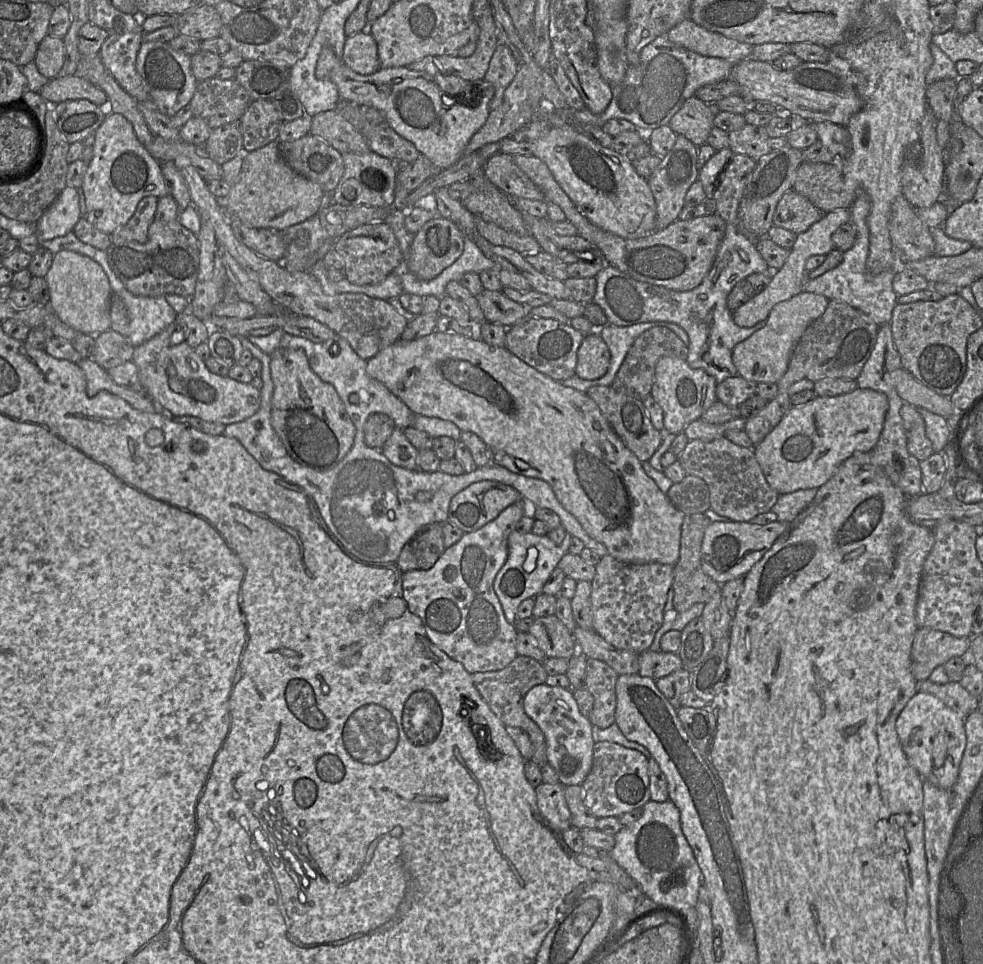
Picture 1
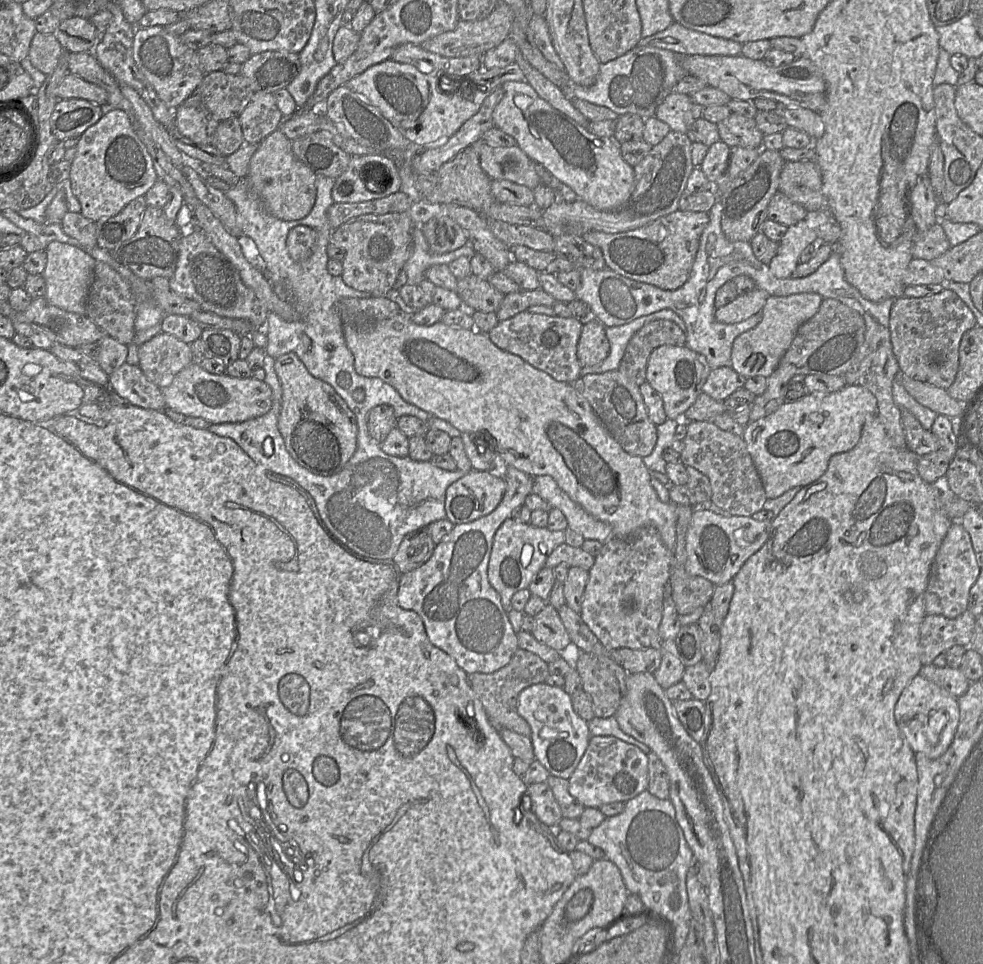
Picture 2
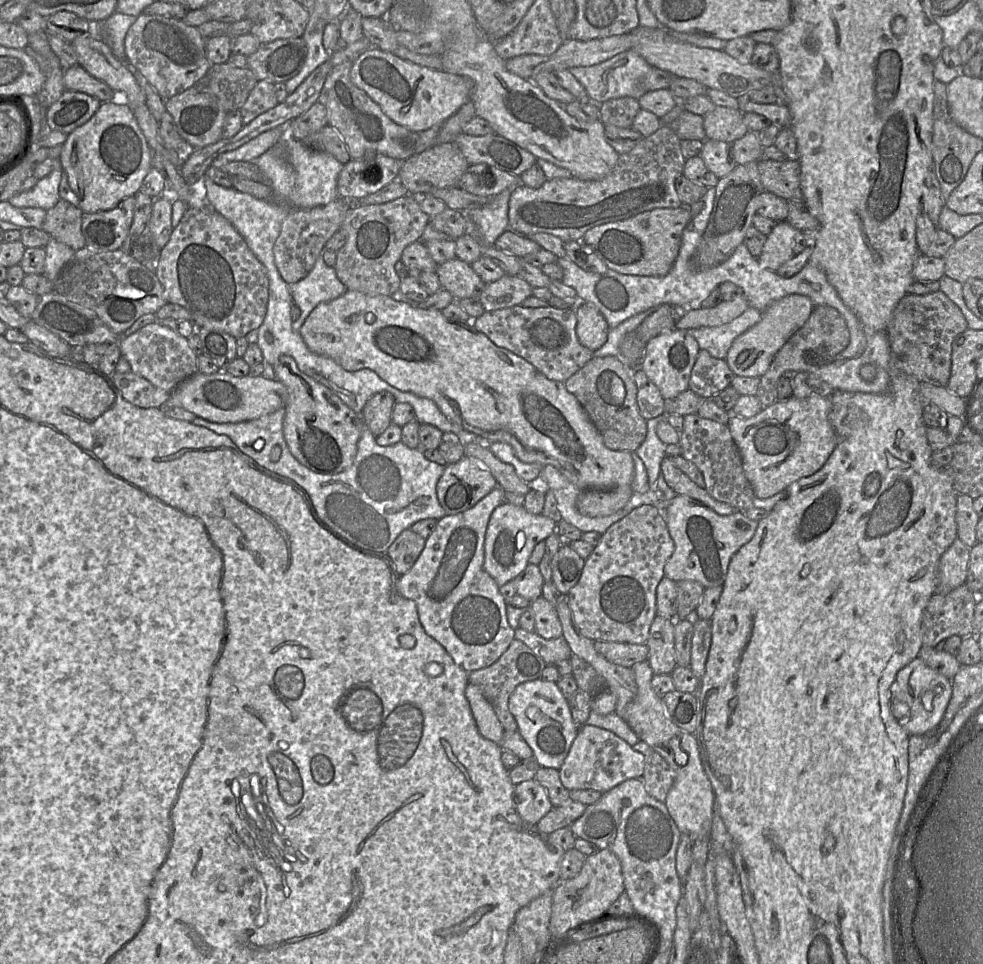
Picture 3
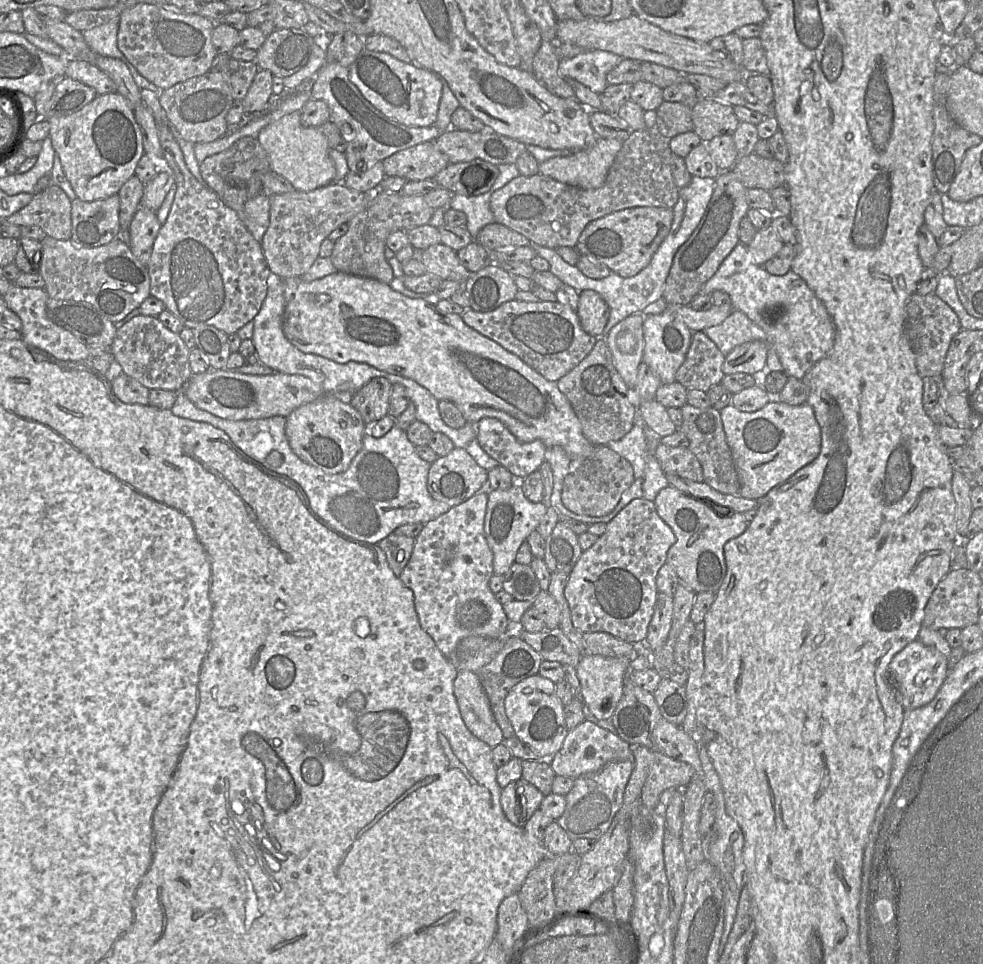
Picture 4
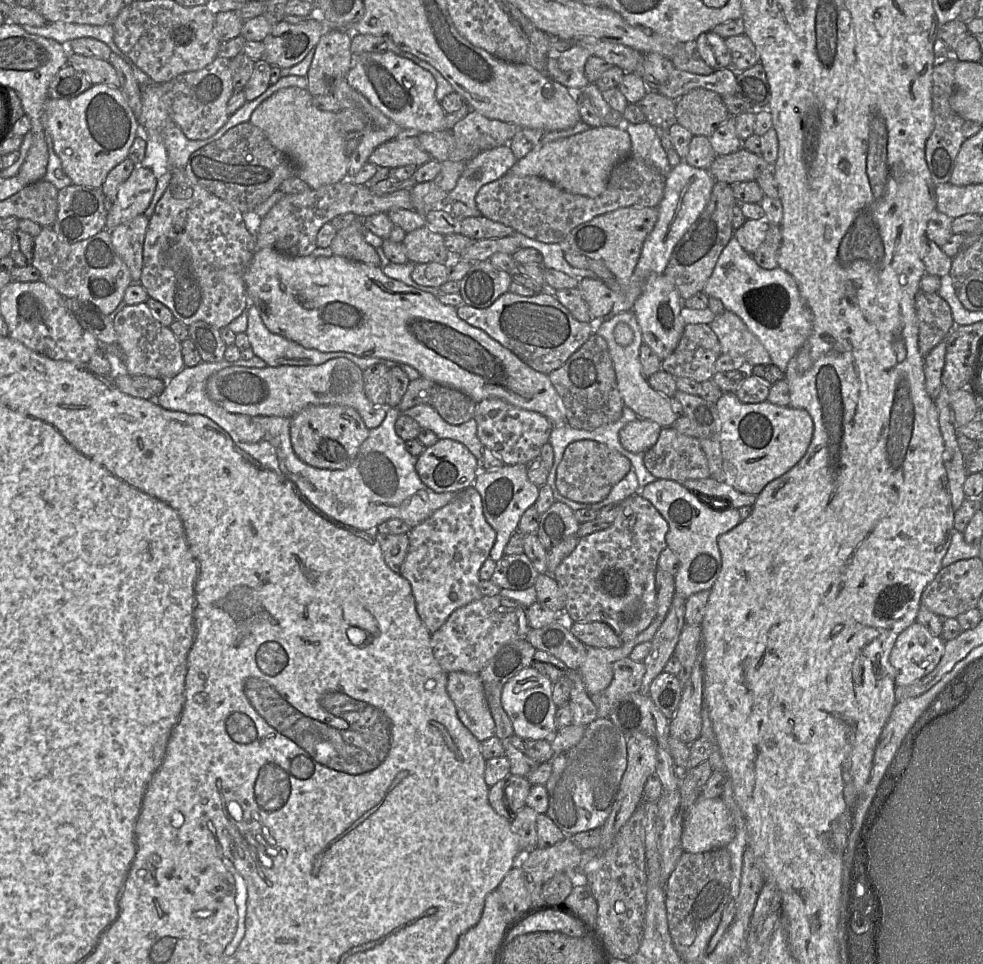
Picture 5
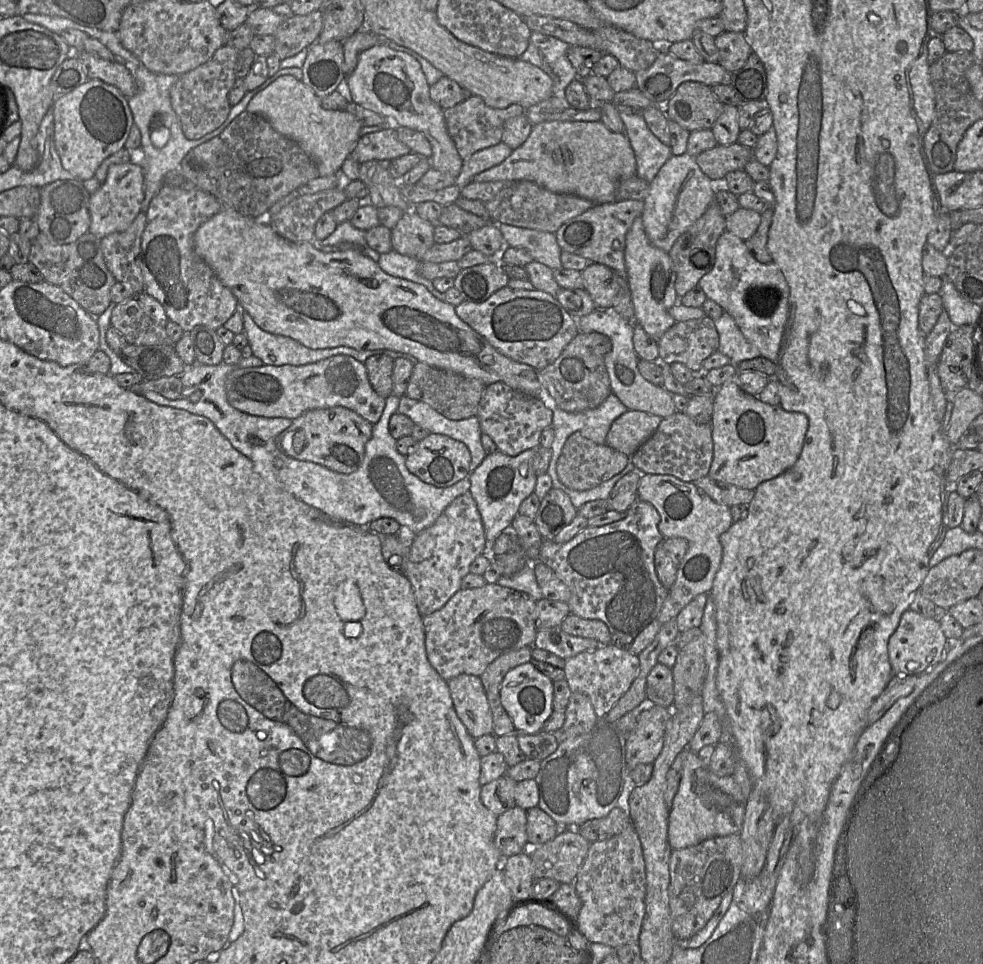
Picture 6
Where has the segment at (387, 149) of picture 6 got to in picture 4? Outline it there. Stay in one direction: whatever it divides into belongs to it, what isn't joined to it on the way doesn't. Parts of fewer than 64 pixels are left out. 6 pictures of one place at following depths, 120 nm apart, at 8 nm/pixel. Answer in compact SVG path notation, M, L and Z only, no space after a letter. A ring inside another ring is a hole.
M432 142L401 150L382 161L387 177L402 177L407 181L433 180L450 163Z

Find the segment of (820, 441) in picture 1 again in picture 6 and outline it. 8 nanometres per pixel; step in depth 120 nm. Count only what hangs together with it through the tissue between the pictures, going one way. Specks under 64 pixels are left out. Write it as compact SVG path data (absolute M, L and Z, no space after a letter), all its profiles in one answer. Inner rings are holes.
M735 380L715 390L711 427L714 455L708 476L719 482L755 490L762 482L779 476L795 465L803 449L809 419L803 413L789 412L780 405L762 402L757 396L745 392Z

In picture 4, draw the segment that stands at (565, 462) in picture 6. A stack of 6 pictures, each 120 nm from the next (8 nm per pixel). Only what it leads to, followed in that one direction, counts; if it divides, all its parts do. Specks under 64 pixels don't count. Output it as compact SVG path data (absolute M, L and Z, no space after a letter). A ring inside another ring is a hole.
M594 445L591 457L585 460L570 460L569 471L564 478L561 499L570 511L587 516L603 516L618 504L622 494L632 485L634 473L631 464L606 445Z

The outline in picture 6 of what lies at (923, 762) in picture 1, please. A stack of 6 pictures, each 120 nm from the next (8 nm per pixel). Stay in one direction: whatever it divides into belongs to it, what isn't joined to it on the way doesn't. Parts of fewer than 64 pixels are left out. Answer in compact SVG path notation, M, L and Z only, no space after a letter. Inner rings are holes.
M909 609L906 610L899 624L888 640L889 661L894 675L920 675L932 669L943 658L949 640L944 635L940 623L931 617L925 617Z

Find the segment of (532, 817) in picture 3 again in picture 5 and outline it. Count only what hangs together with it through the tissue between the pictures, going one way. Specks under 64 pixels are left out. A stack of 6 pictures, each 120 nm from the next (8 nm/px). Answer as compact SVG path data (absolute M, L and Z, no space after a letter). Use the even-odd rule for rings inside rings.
M510 773L489 787L489 803L498 815L511 821L526 806L531 785L525 777Z

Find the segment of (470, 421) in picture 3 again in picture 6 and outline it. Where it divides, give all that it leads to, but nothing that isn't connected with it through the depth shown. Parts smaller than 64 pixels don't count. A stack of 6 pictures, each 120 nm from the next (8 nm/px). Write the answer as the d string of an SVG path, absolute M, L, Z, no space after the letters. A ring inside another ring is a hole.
M222 206L222 209L218 213L202 223L194 234L195 252L211 267L222 284L232 291L239 305L243 307L255 323L264 331L276 335L288 336L312 349L348 346L356 350L366 351L393 350L411 356L411 360L424 362L437 368L478 379L485 385L503 382L515 390L541 399L551 411L558 407L555 399L550 396L547 389L540 382L536 369L528 364L512 360L498 352L483 336L458 317L455 312L455 306L437 299L421 284L403 278L393 277L385 273L374 260L360 249L352 248L337 250L335 252L323 252L318 247L319 245L316 242L314 244L311 242L289 242L276 234L268 223L258 223L255 217L242 215L235 209L224 206Z

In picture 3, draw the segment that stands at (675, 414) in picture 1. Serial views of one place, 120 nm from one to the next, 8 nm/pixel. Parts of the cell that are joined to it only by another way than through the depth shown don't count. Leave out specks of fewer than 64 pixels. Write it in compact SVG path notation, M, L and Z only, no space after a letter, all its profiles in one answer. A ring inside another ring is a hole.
M677 328L648 341L640 369L659 388L665 400L672 399L689 388L691 371L699 351L695 338L687 330Z

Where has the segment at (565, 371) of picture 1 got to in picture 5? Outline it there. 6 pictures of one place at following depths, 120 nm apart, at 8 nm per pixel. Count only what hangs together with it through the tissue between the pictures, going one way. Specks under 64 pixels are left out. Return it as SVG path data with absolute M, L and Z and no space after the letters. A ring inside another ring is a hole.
M508 291L488 308L479 309L464 304L457 308L457 314L460 319L483 330L509 349L528 366L547 375L560 368L596 333L594 322L578 321L552 291L542 291L530 297Z

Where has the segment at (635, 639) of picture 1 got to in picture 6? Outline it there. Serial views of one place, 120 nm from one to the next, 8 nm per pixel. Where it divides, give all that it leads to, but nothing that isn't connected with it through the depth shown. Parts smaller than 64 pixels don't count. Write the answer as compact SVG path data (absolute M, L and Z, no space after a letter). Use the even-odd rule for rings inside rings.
M636 501L625 518L597 527L586 527L566 543L543 540L539 561L551 568L571 592L570 613L604 622L612 643L628 647L658 617L669 594L659 581L654 564L656 548L664 537L659 531L656 508Z

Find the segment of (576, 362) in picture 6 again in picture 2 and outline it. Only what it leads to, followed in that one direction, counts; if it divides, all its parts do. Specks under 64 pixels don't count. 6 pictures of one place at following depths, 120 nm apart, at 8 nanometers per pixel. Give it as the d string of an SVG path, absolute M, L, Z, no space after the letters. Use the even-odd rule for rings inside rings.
M619 370L591 373L579 377L573 387L589 402L603 425L630 455L644 458L650 455L657 442L657 425L648 417L639 386Z

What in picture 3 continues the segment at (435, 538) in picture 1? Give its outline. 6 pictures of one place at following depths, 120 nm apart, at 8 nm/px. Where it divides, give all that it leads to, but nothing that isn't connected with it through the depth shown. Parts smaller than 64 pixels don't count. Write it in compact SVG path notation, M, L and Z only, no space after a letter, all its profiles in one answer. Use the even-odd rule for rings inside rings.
M406 529L390 545L387 554L391 558L397 574L405 574L416 562L425 547L426 539Z

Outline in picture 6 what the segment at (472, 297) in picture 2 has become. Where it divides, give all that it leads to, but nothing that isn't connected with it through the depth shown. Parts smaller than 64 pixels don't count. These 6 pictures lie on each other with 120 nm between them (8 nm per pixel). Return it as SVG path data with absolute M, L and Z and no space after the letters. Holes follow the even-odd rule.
M415 211L404 212L391 229L393 250L420 259L435 244L434 228L435 225L421 218Z

